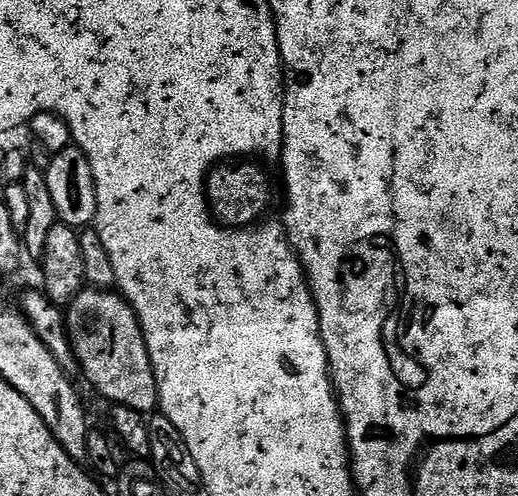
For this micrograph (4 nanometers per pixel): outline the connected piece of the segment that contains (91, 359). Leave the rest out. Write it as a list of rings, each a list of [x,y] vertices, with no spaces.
[[[85,286],[80,293],[69,300],[66,305],[66,327],[68,329],[68,345],[76,358],[79,371],[84,371],[88,384],[100,396],[105,396],[112,404],[130,406],[130,410],[141,414],[151,414],[157,411],[156,379],[150,362],[150,354],[146,350],[144,328],[136,317],[136,309],[128,303],[119,291],[105,290]]]

